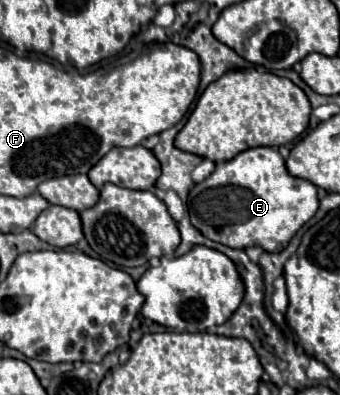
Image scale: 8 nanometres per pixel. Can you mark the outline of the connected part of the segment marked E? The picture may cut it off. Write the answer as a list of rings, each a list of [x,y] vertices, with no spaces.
[[[255,147],[239,153],[231,161],[217,163],[215,171],[189,191],[187,205],[189,205],[191,223],[211,241],[223,243],[233,249],[259,245],[269,253],[279,253],[287,247],[289,239],[315,215],[319,199],[317,199],[317,187],[313,183],[287,173],[285,159],[279,155],[275,147]]]

